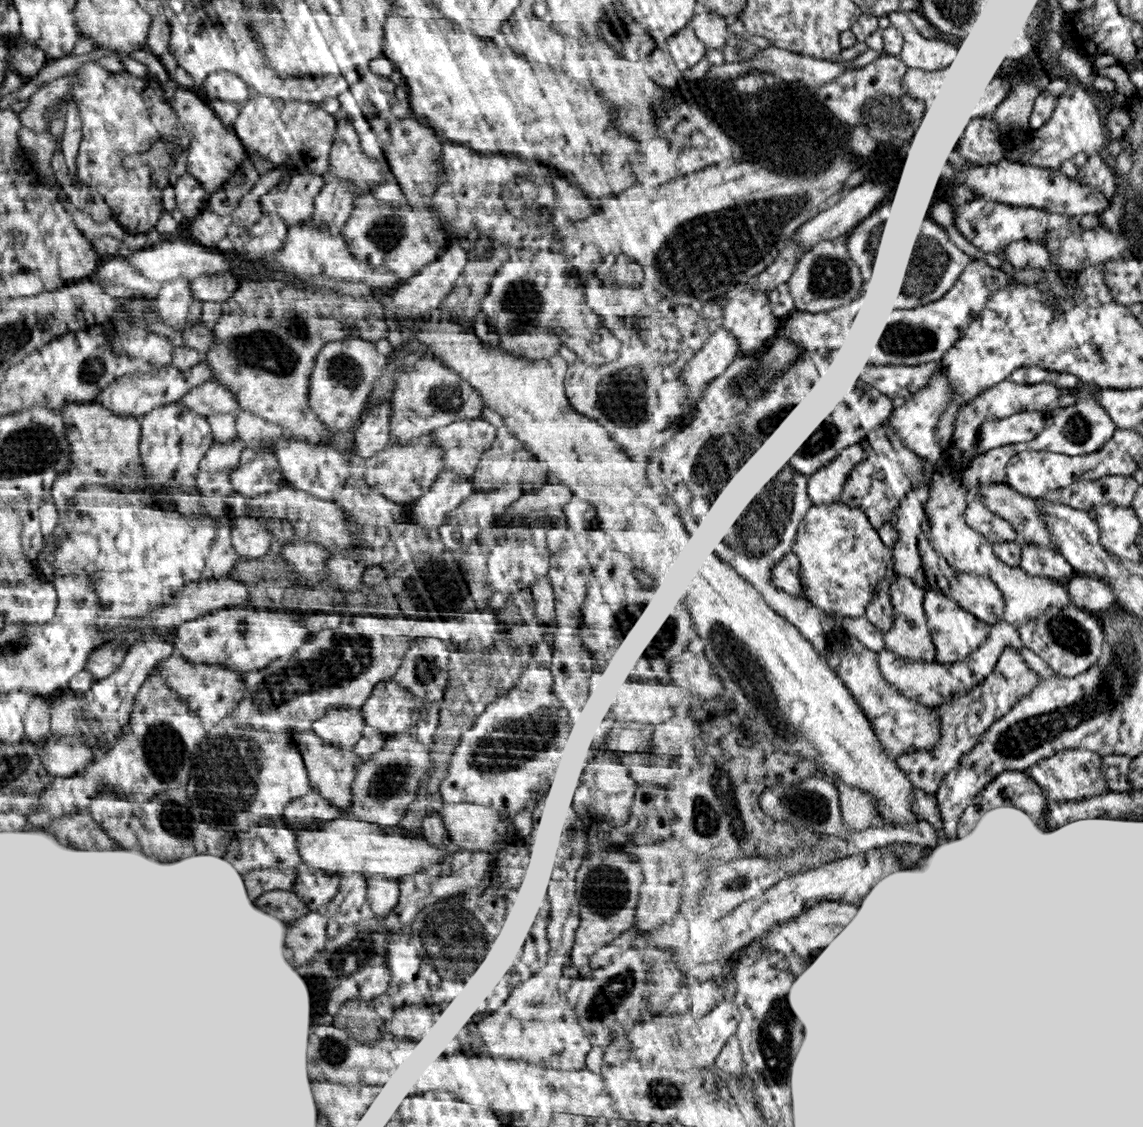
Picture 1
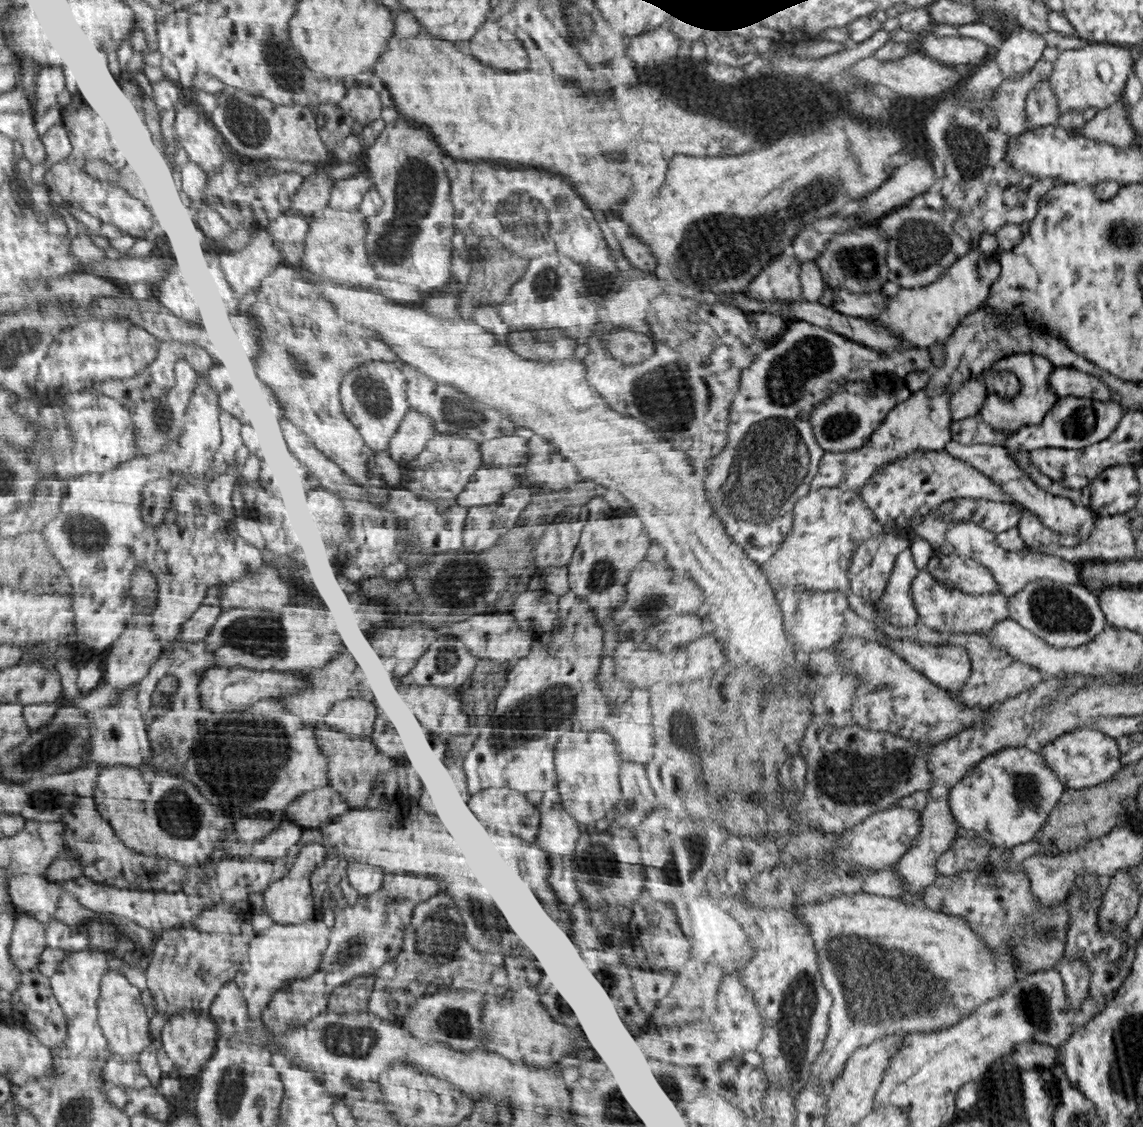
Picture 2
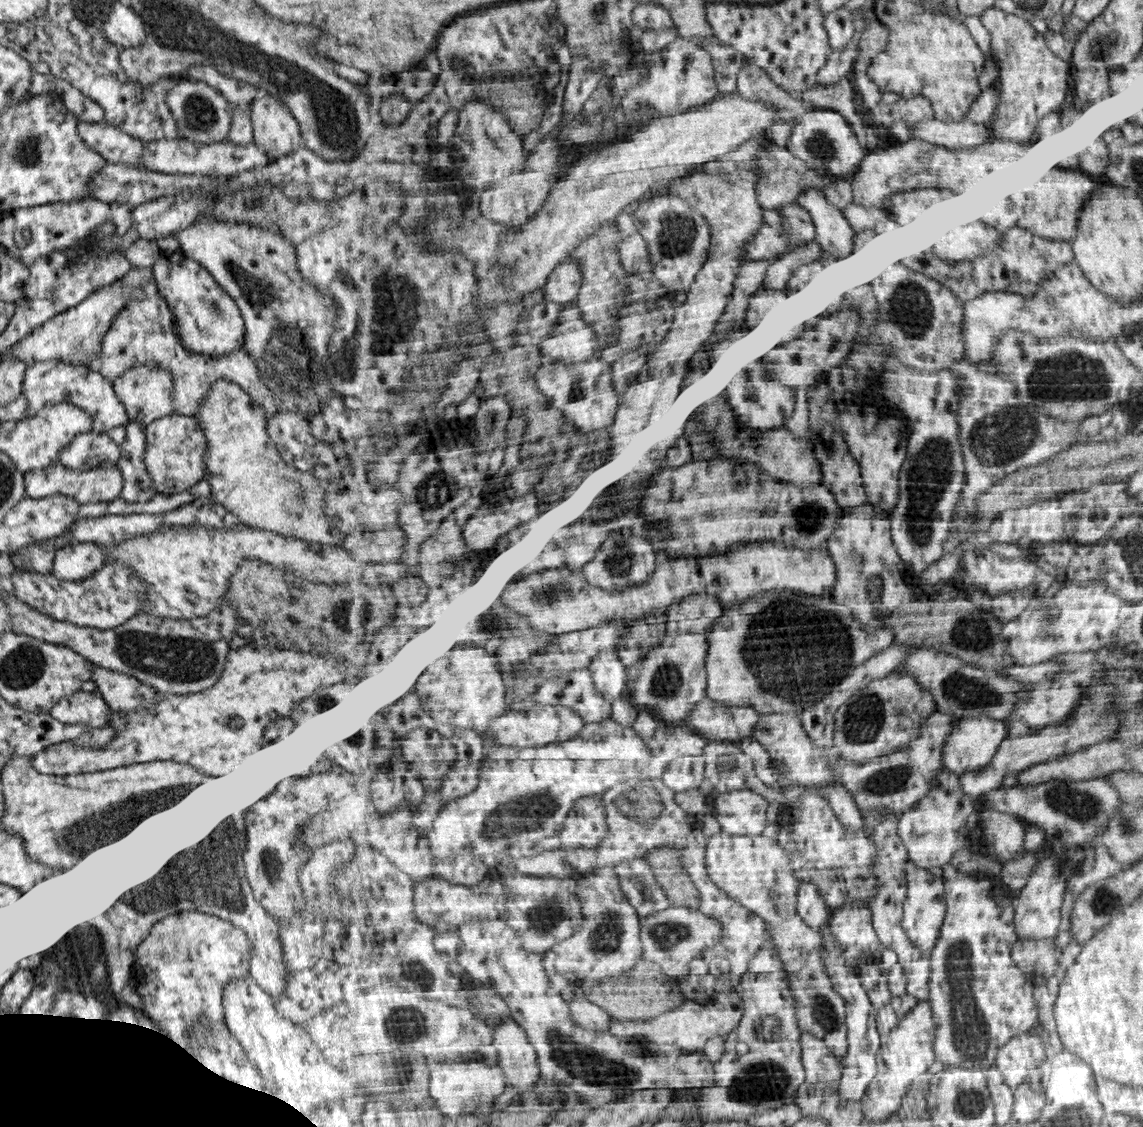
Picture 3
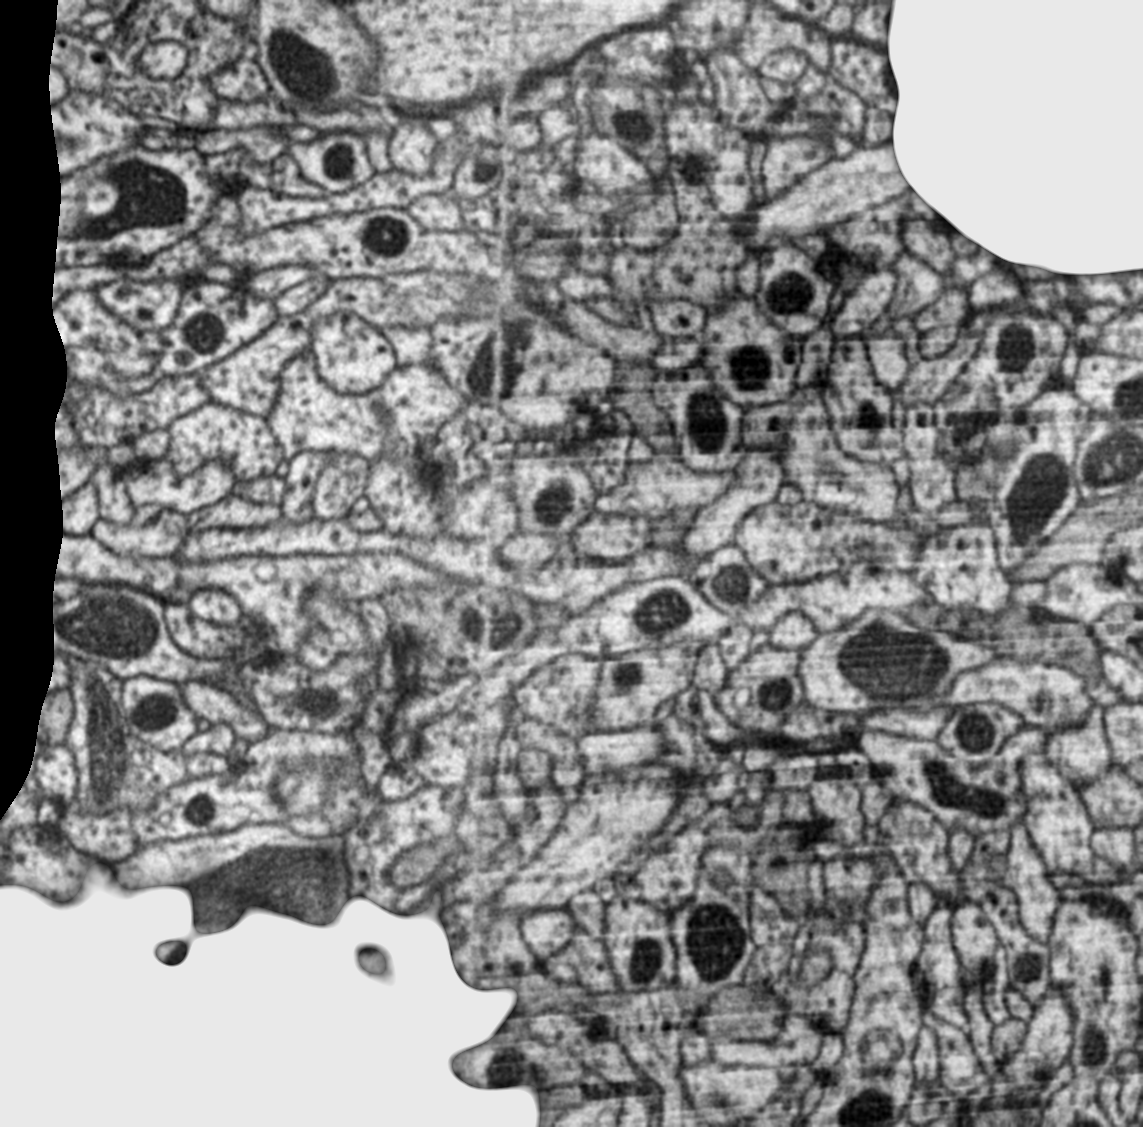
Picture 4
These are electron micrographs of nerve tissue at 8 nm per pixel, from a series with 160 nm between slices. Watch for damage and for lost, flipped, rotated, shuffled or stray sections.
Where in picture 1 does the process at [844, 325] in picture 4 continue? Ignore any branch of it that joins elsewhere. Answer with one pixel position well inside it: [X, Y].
[211, 398]

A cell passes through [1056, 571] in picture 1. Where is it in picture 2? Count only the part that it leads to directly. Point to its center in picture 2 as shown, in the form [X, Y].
[1033, 532]

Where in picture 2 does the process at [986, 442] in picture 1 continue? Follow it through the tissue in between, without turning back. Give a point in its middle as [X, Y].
[1028, 408]

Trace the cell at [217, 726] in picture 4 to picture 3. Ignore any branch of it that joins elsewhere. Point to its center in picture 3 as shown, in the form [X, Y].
[84, 708]

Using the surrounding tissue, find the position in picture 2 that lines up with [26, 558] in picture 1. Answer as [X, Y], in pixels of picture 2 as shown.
[48, 553]

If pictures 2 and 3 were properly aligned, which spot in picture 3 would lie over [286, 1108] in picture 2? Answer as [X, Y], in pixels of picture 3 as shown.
[748, 1010]

